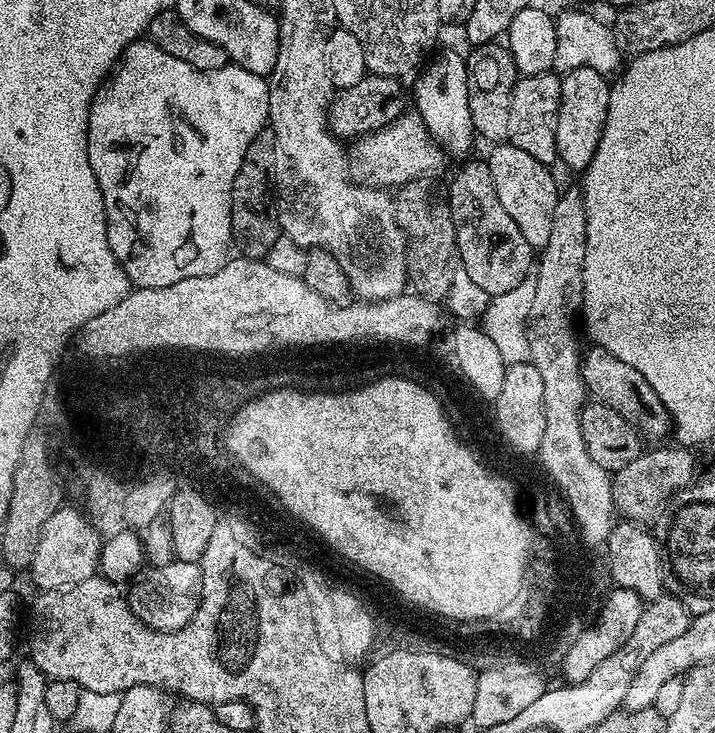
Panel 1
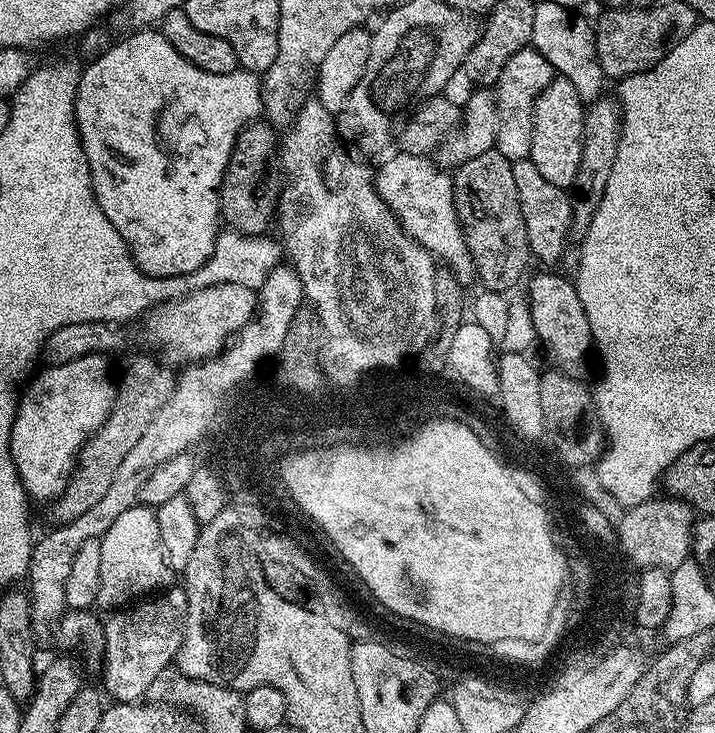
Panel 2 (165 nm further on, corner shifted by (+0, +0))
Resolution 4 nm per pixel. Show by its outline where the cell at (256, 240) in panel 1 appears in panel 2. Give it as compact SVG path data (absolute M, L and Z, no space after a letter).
M257 118L252 121L252 123L248 124L243 130L238 134L238 138L236 139L236 148L232 152L232 157L230 158L230 162L228 163L228 168L224 171L224 181L222 182L222 186L220 187L220 214L223 220L223 223L227 225L231 231L240 232L244 236L263 236L265 233L269 231L268 227L273 227L274 219L278 214L278 205L280 202L280 194L282 191L282 179L280 180L280 176L282 177L282 168L278 163L278 132L273 125L269 124L267 119Z

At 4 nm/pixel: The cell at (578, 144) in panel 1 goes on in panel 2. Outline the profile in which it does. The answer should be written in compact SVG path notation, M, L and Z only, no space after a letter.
M555 2L536 4L534 10L534 34L531 47L536 48L550 62L550 66L559 75L564 76L578 90L578 98L585 102L599 100L605 95L606 77L602 62L598 62L596 53L596 33L591 23L584 20L572 20L573 13Z

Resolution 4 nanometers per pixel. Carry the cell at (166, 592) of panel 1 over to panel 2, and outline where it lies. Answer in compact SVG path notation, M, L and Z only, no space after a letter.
M170 586L117 611L114 619L105 621L102 678L105 693L117 703L141 701L147 695L150 683L175 661L180 652L188 623L189 600L188 592L176 587Z

